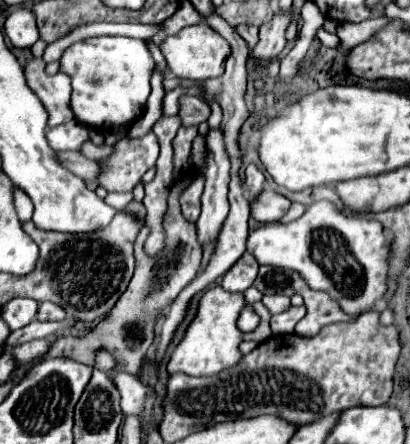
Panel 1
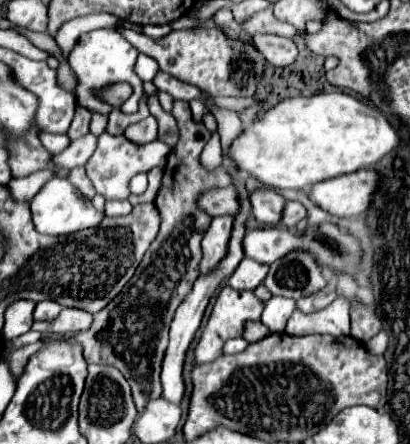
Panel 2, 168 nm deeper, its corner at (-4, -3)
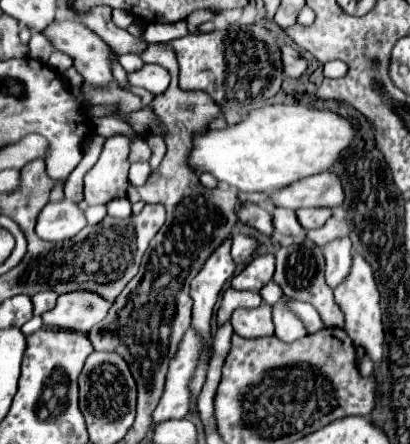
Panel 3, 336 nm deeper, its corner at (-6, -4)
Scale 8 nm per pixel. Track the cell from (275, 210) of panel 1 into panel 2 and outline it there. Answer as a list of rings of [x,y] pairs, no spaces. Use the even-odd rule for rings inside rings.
[[[286,201],[286,205],[284,205],[284,215],[282,215],[280,223],[282,223],[284,227],[292,229],[292,227],[294,227],[300,219],[304,219],[304,217],[306,217],[306,209],[304,209],[302,203],[298,203],[298,201]]]

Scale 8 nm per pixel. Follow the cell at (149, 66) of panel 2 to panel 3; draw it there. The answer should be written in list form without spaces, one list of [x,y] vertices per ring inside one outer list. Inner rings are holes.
[[[122,54],[122,56],[118,56],[118,62],[124,66],[124,70],[126,72],[134,72],[134,68],[142,68],[142,60],[138,60],[138,56],[134,56],[134,54]]]

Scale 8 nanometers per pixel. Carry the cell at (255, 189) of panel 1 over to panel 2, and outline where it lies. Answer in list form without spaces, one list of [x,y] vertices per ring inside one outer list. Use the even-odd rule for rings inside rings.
[[[268,187],[254,189],[250,195],[250,203],[252,203],[252,215],[256,217],[256,221],[266,223],[266,225],[280,223],[280,215],[284,209],[284,197],[276,193],[274,189],[268,189]]]

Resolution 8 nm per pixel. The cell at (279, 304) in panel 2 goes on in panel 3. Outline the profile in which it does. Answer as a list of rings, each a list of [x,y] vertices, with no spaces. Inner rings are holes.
[[[290,302],[290,308],[292,308],[294,314],[298,314],[300,320],[306,324],[309,334],[316,333],[318,330],[324,328],[324,322],[322,322],[322,318],[320,318],[320,314],[316,312],[314,306],[310,306],[310,304],[304,302]]]

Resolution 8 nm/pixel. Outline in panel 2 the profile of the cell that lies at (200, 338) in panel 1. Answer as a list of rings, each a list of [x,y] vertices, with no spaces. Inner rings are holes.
[[[222,287],[222,291],[216,297],[216,303],[212,307],[212,315],[202,331],[202,337],[194,349],[194,363],[196,365],[204,365],[204,363],[212,363],[216,357],[222,357],[222,347],[228,339],[234,337],[242,337],[246,323],[248,321],[260,321],[264,303],[260,299],[256,299],[256,295],[252,291],[234,291],[232,287]]]

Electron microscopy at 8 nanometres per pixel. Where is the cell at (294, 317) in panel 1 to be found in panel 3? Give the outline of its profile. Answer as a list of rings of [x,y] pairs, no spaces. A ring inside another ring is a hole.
[[[336,238],[330,244],[326,244],[324,258],[326,258],[326,282],[332,288],[336,288],[350,272],[350,266],[352,266],[350,238]]]

